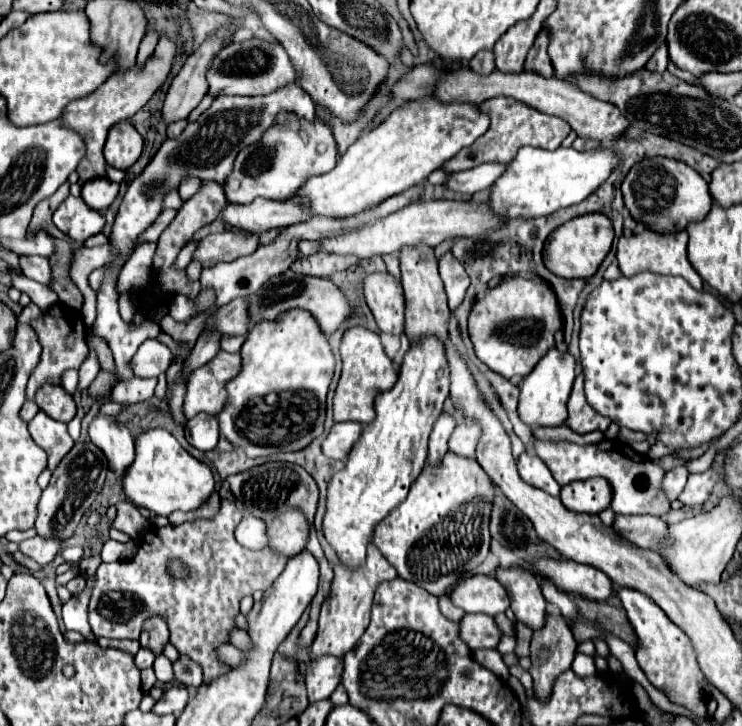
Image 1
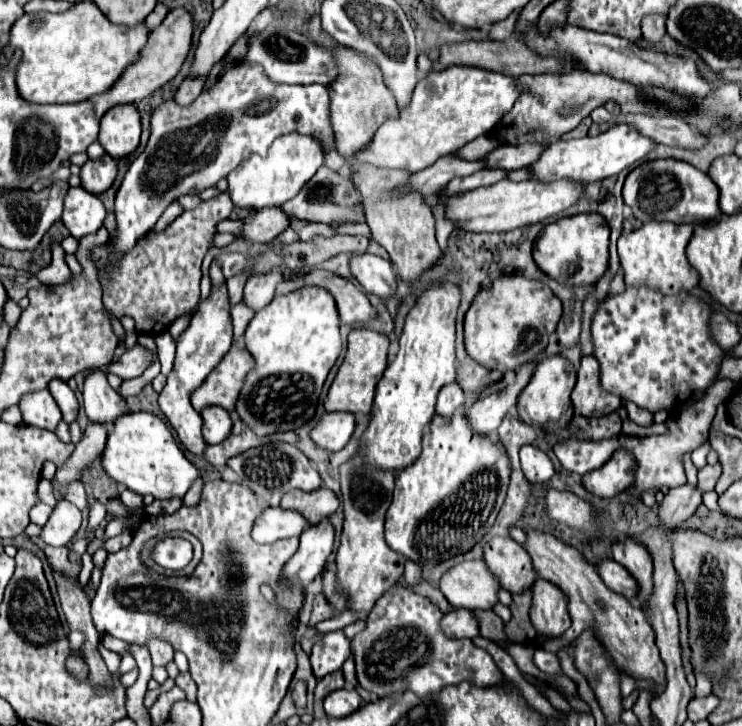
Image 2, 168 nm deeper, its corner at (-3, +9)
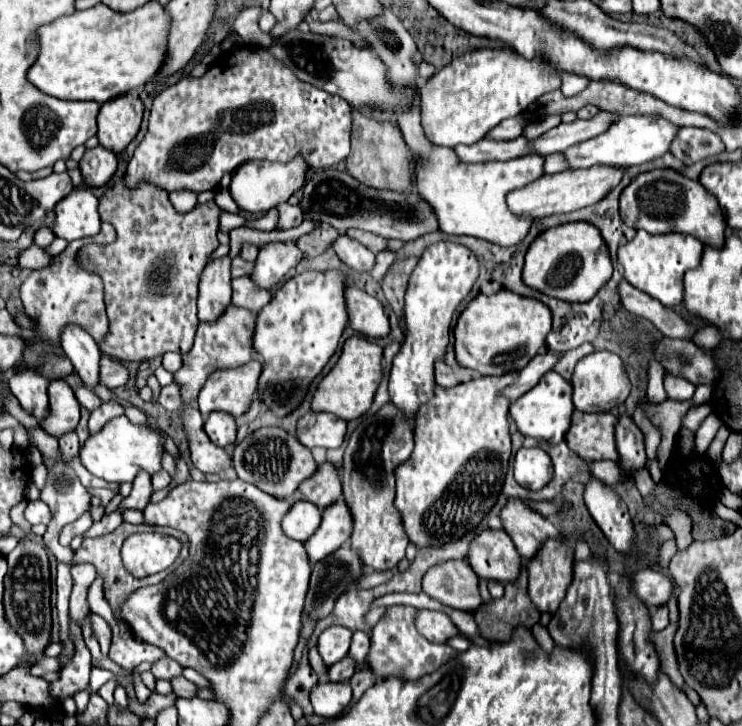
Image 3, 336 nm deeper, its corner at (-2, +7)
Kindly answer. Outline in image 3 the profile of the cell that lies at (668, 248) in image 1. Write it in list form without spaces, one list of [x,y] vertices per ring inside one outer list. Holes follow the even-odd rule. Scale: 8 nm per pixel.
[[[643,229],[637,235],[619,247],[617,261],[623,267],[623,277],[639,291],[661,301],[665,307],[675,307],[683,301],[683,275],[687,269],[699,265],[703,243],[691,235],[683,233],[665,233],[651,235]]]

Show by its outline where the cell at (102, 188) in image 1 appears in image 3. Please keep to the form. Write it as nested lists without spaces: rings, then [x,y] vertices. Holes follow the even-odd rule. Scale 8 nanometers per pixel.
[[[97,145],[95,149],[85,151],[79,167],[87,187],[103,187],[117,169],[117,157],[113,151]]]

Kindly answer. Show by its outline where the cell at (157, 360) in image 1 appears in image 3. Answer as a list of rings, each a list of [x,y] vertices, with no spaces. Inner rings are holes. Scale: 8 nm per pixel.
[[[103,355],[101,357],[101,379],[103,379],[105,387],[117,389],[117,387],[123,387],[129,381],[129,371],[123,363]]]

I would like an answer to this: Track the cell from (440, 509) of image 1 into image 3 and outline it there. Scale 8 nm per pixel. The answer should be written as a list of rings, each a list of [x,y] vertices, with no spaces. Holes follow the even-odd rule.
[[[513,375],[501,377],[479,377],[467,383],[459,383],[451,389],[435,387],[435,395],[427,401],[415,417],[415,449],[411,457],[399,465],[397,477],[397,497],[395,507],[401,515],[403,529],[415,547],[441,547],[451,539],[459,539],[473,533],[483,517],[493,509],[497,497],[503,489],[509,457],[511,439],[507,411],[509,401],[499,399],[499,391],[513,383]]]

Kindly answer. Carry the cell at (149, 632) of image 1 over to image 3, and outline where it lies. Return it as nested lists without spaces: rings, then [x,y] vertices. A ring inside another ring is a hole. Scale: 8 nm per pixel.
[[[163,655],[161,659],[157,659],[155,663],[153,663],[153,667],[151,667],[151,673],[155,675],[155,679],[173,679],[173,677],[177,677],[177,675],[181,675],[181,667],[179,667],[179,663],[175,663],[171,657],[167,657],[167,655]]]

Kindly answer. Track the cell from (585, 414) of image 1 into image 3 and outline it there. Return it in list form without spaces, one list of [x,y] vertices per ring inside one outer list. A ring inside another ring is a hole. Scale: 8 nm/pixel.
[[[595,351],[583,357],[573,373],[573,405],[583,413],[617,411],[631,391],[631,383],[623,371],[623,361],[609,351]]]

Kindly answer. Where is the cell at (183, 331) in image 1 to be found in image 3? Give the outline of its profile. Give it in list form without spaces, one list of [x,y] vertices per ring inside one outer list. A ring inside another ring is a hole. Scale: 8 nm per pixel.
[[[304,219],[298,227],[283,231],[272,230],[270,232],[262,232],[247,227],[238,227],[229,233],[229,256],[231,258],[237,256],[244,243],[259,246],[270,242],[285,242],[288,240],[296,241],[299,237],[313,231],[315,228],[315,223],[310,219]]]

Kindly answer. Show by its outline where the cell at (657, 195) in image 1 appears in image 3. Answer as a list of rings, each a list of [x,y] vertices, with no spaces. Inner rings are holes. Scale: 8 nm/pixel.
[[[651,169],[645,173],[639,173],[621,193],[621,219],[625,225],[635,227],[635,229],[645,229],[647,233],[685,233],[693,235],[705,245],[711,247],[721,247],[725,239],[725,219],[719,209],[717,199],[697,181],[687,179],[685,175],[677,173],[675,169]]]

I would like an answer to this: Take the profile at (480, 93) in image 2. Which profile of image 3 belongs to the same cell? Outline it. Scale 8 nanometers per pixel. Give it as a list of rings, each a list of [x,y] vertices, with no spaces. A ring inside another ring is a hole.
[[[511,47],[477,49],[453,59],[419,89],[423,131],[435,145],[473,145],[503,119],[523,113],[535,99],[559,89],[561,81],[553,75],[555,71],[557,67],[547,61],[525,59]]]

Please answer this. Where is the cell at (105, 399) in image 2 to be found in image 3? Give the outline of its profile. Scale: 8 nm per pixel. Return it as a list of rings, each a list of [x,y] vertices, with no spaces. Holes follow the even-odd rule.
[[[75,325],[67,327],[63,331],[63,351],[71,359],[75,371],[79,373],[87,389],[95,389],[97,385],[101,385],[99,379],[101,351],[89,333],[85,333],[81,327]]]

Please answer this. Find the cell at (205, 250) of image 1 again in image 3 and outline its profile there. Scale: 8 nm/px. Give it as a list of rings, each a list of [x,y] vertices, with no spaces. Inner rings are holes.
[[[281,203],[281,205],[277,205],[277,211],[279,211],[279,221],[277,221],[277,227],[275,227],[277,231],[297,227],[303,221],[301,207],[291,207],[289,203]]]

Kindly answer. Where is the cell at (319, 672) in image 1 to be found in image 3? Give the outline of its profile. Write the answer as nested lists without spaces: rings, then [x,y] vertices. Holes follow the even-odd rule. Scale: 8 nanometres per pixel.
[[[345,627],[325,629],[317,641],[317,649],[319,649],[319,655],[323,657],[323,663],[327,667],[331,667],[339,659],[343,659],[349,651],[349,643],[351,643],[351,631],[349,629],[345,629]]]

